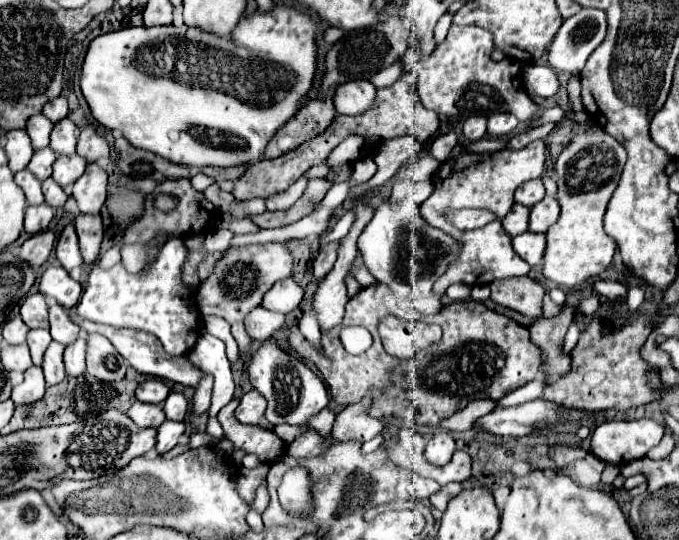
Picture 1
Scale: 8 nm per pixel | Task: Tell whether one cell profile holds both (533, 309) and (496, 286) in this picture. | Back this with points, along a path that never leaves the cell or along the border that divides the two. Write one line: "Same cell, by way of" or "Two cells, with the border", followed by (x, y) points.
Same cell, by way of (511, 299), (497, 285)

